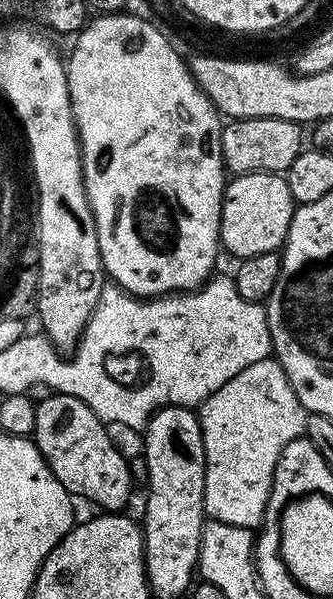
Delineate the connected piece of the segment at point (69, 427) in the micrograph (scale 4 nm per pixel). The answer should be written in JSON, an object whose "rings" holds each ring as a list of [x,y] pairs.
{"rings":[[[50,392],[45,396],[49,397],[36,402],[31,440],[51,467],[55,479],[59,479],[59,483],[63,483],[74,498],[86,497],[102,505],[100,508],[105,511],[124,510],[124,505],[129,501],[129,492],[133,489],[133,477],[129,474],[124,455],[109,438],[110,430],[106,422],[99,420],[95,411],[91,411],[83,399],[75,399],[75,395]]]}

